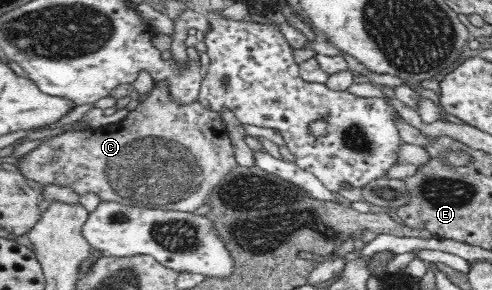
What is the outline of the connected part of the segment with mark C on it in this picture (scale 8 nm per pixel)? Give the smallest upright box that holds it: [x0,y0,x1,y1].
[19,83,238,213]

